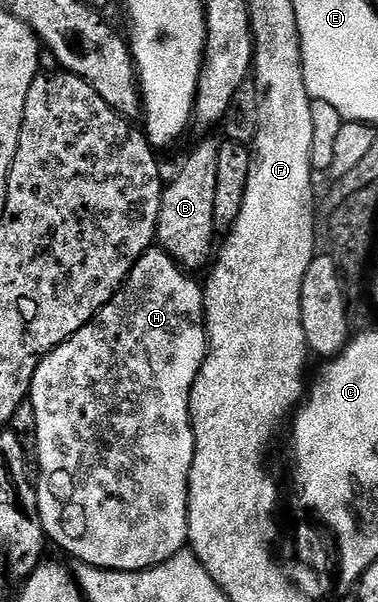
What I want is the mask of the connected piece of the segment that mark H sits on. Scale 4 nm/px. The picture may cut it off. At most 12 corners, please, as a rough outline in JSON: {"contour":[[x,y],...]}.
{"contour":[[160,248],[29,389],[78,563],[186,549],[205,295]]}

